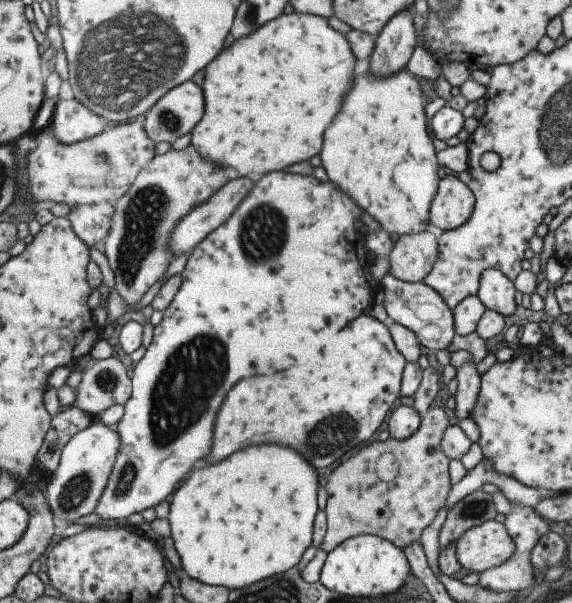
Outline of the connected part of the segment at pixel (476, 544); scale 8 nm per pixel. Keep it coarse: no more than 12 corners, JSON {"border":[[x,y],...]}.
{"border":[[494,520],[454,543],[459,566],[475,574],[503,564],[514,544]]}

